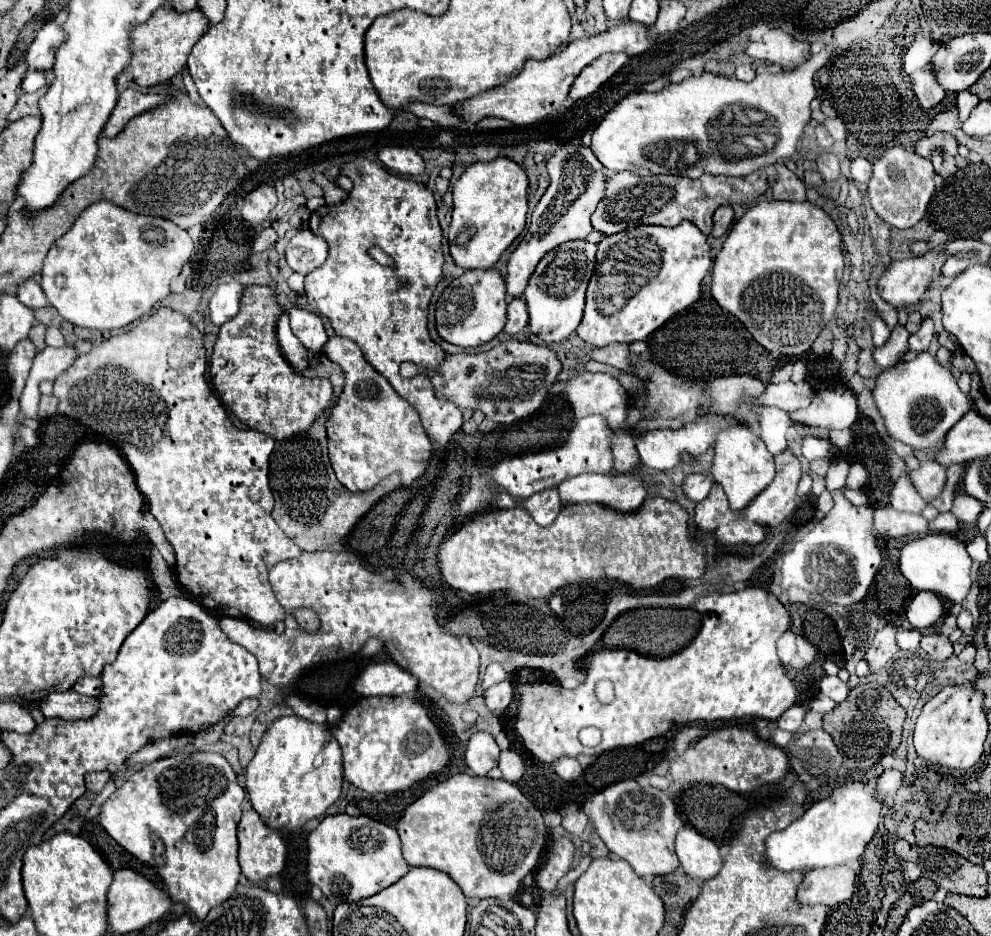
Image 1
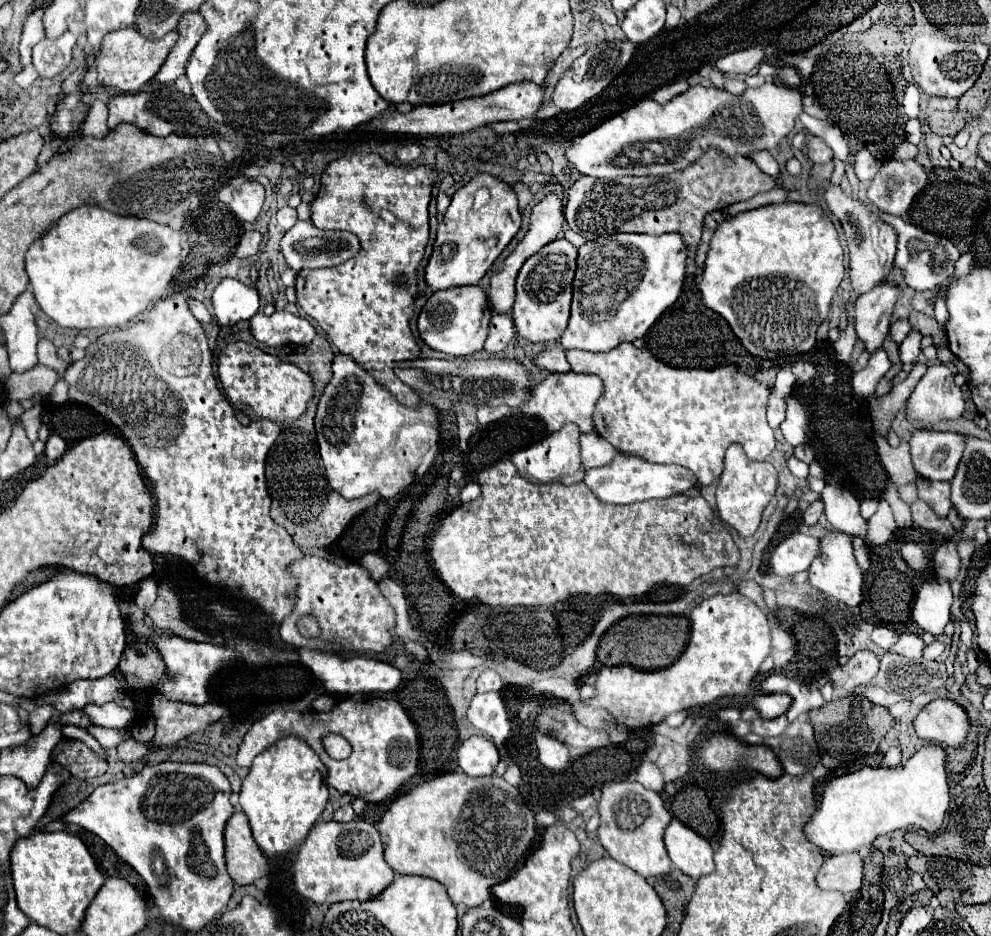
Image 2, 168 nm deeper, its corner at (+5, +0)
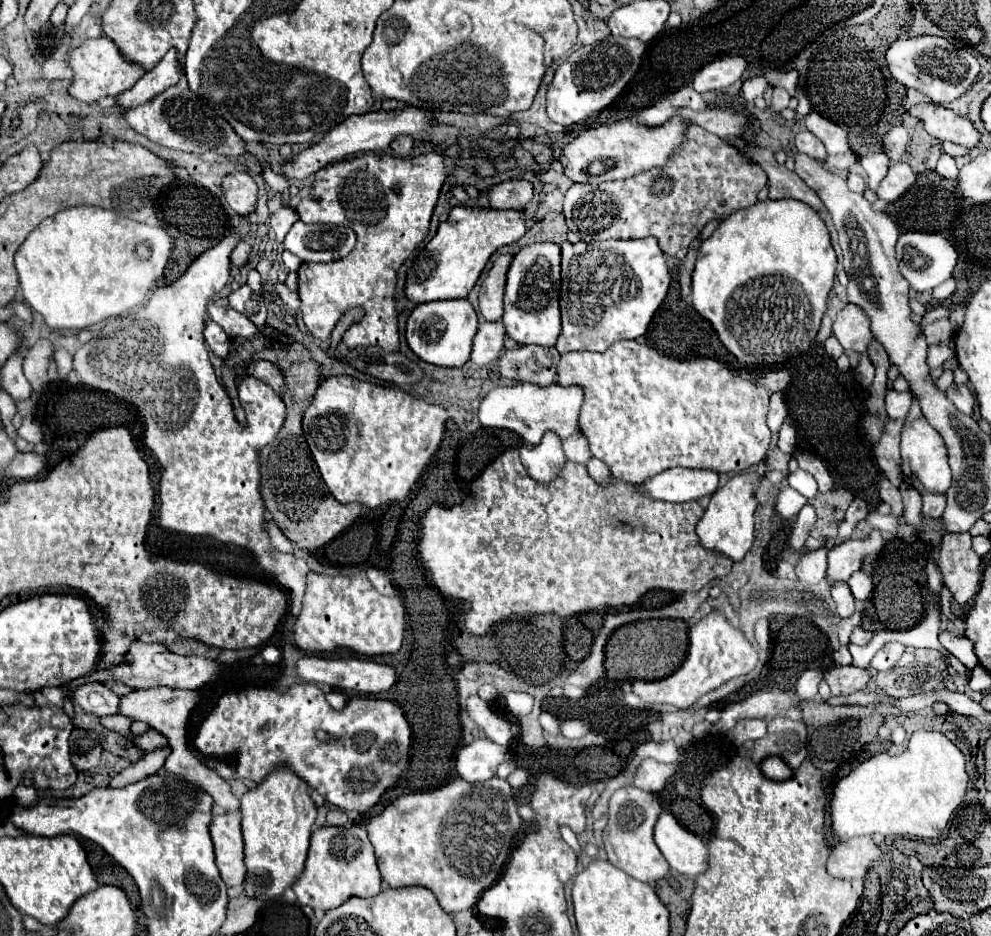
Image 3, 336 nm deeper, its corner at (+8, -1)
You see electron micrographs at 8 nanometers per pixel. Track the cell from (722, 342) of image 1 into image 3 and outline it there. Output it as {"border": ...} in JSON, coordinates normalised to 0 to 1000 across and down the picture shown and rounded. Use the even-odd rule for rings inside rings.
{"border":[[[669,322],[659,341],[661,341],[661,345],[655,347],[655,351],[651,356],[651,362],[667,379],[673,379],[673,381],[679,381],[679,384],[715,381],[715,384],[724,384],[724,386],[732,388],[742,399],[750,399],[752,396],[752,390],[748,390],[732,373],[732,369],[726,364],[724,354],[719,351],[719,347],[713,341],[709,341],[693,322]]]}

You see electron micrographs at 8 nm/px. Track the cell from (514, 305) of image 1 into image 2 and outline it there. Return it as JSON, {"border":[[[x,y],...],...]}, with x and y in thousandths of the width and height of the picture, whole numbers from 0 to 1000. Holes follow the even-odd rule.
{"border":[[[498,335],[494,342],[494,353],[492,353],[492,361],[488,365],[488,374],[492,378],[503,378],[507,376],[513,365],[519,359],[519,346],[517,346],[517,338],[507,338],[507,335]]]}

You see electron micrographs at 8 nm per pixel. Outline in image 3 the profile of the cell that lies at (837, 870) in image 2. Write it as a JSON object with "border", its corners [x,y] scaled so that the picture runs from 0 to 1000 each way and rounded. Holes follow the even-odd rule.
{"border":[[[863,894],[841,905],[835,918],[835,931],[843,939],[871,939],[875,928],[889,916],[887,905],[877,894]]]}

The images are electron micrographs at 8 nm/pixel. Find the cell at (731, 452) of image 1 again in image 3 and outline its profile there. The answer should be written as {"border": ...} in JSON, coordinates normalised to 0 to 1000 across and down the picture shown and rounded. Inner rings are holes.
{"border":[[[764,503],[746,505],[717,529],[717,537],[703,561],[703,572],[713,587],[732,591],[740,599],[748,599],[754,593],[762,576],[762,544],[766,540],[766,535],[762,533],[762,525],[768,514],[770,510]]]}

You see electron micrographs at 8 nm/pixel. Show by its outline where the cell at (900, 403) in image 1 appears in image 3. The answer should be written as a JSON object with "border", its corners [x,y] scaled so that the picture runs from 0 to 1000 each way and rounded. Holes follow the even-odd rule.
{"border":[[[958,411],[958,416],[954,418],[956,420],[956,424],[958,424],[958,428],[970,439],[970,441],[974,441],[974,443],[978,443],[980,439],[982,439],[982,435],[984,435],[984,424],[982,424],[982,420],[978,418],[978,413],[976,411]]]}

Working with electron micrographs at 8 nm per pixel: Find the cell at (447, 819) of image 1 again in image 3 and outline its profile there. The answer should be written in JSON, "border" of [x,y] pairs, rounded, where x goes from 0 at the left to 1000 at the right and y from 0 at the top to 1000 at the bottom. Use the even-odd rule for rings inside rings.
{"border":[[[457,830],[441,843],[401,851],[384,871],[372,877],[370,888],[378,905],[382,931],[395,948],[431,948],[439,954],[449,975],[461,975],[479,969],[479,965],[483,963],[481,958],[504,939],[516,913],[518,894],[526,886],[526,881],[528,875],[522,866],[518,843],[510,832],[497,830],[489,837],[475,839],[465,830]]]}

